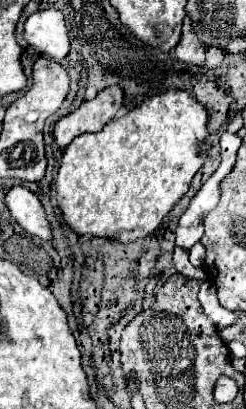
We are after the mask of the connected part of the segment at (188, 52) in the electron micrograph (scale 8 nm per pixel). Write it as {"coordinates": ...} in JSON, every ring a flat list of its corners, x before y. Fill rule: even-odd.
{"coordinates":[[190,16,184,18,184,26,182,26,182,38,178,42,178,46,174,48,174,56,184,62,184,64,204,64,204,50,206,46,196,38,194,30,192,30,192,20]]}

